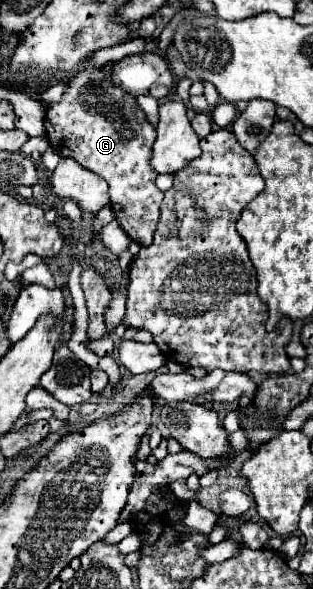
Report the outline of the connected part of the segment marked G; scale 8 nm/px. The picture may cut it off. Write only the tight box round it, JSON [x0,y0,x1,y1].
[47,65,163,247]

